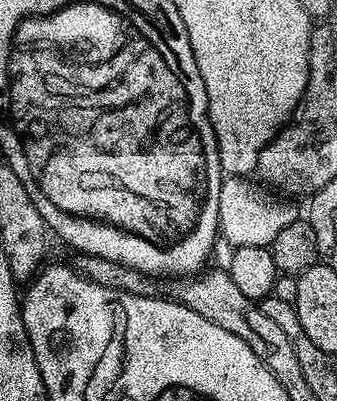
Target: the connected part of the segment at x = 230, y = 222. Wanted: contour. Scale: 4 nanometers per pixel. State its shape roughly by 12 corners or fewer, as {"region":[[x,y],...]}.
{"region":[[224,178],[219,230],[232,248],[269,247],[300,218],[294,200]]}

